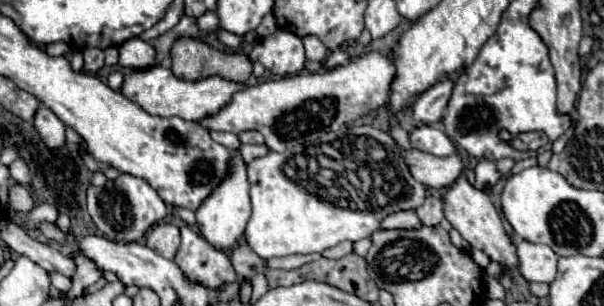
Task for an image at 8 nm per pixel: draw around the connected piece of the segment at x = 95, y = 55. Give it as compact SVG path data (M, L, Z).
M86 48L82 54L86 74L96 74L104 66L104 52L100 48Z

